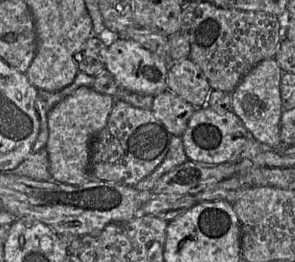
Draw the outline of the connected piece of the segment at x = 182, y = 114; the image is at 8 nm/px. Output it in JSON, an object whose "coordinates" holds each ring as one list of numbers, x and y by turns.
{"coordinates":[[169,90,153,98,151,111,171,135,181,136,196,107]]}

